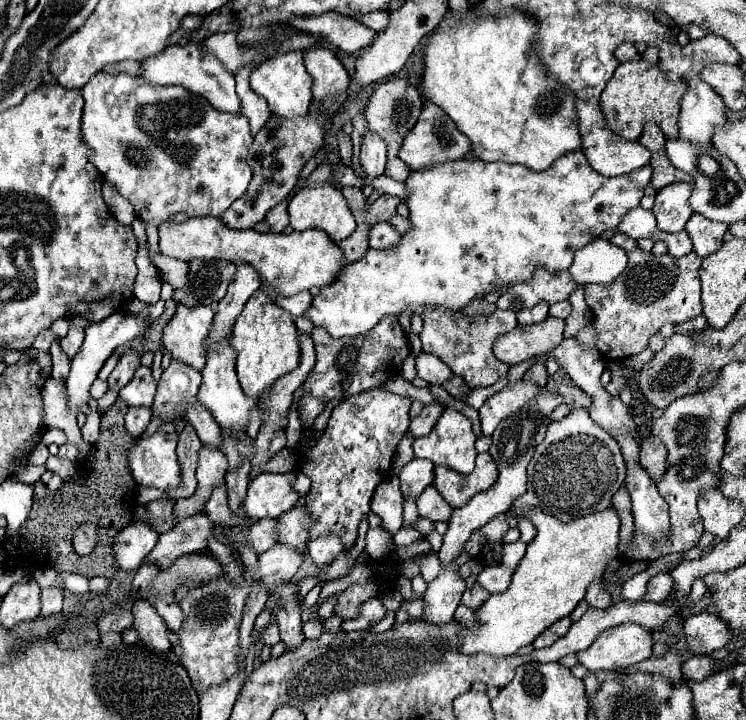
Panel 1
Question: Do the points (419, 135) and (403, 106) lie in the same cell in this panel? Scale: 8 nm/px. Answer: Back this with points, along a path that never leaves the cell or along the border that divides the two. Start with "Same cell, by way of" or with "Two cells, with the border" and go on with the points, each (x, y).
Two cells, with the border (411, 171), (411, 168), (398, 154), (405, 137), (418, 121), (424, 99)

